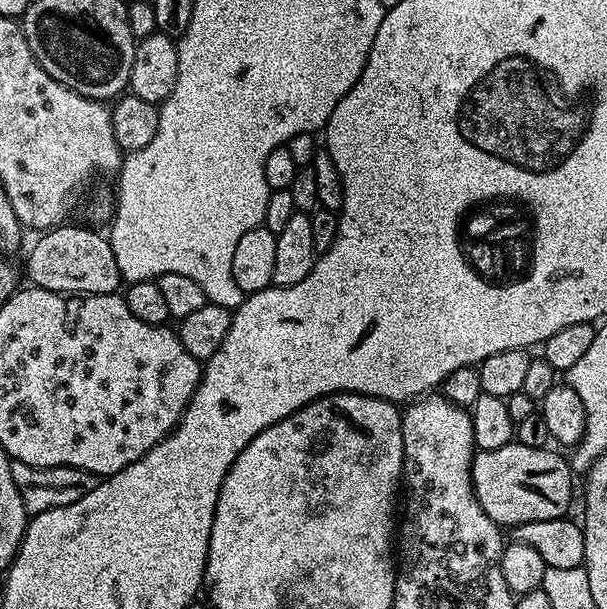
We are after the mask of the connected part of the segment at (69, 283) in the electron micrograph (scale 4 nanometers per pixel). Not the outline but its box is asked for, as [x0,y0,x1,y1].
[28,222,121,296]

